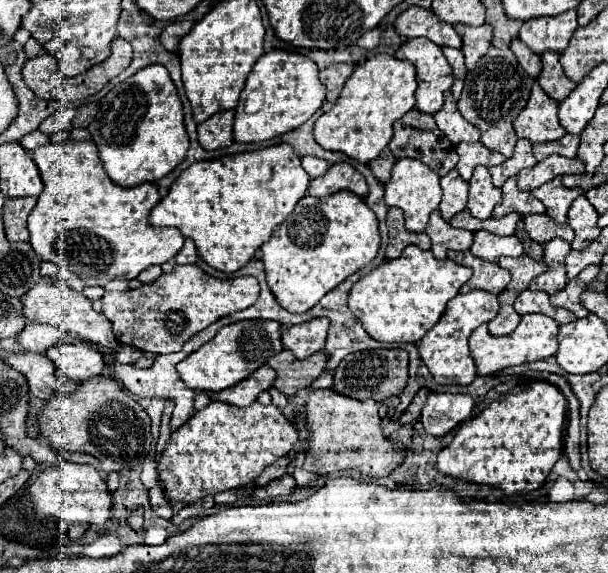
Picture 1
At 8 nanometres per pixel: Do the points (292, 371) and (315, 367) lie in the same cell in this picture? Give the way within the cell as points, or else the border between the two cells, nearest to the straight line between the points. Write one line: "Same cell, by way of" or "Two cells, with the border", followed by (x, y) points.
Same cell, by way of (304, 372)

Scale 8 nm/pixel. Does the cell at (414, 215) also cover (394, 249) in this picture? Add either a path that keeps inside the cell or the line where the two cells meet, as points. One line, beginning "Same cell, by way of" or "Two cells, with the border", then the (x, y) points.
Two cells, with the border (388, 207), (401, 208), (401, 210), (404, 212), (404, 221), (407, 230), (416, 233), (421, 233), (425, 231)

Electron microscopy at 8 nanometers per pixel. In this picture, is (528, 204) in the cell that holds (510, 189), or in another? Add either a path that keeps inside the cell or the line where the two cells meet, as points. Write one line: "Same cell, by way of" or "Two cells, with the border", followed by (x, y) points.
Same cell, by way of (518, 202)

